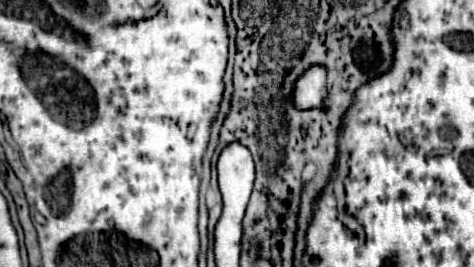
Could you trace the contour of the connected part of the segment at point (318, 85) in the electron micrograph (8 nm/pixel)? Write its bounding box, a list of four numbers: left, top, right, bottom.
[292,67,326,111]

